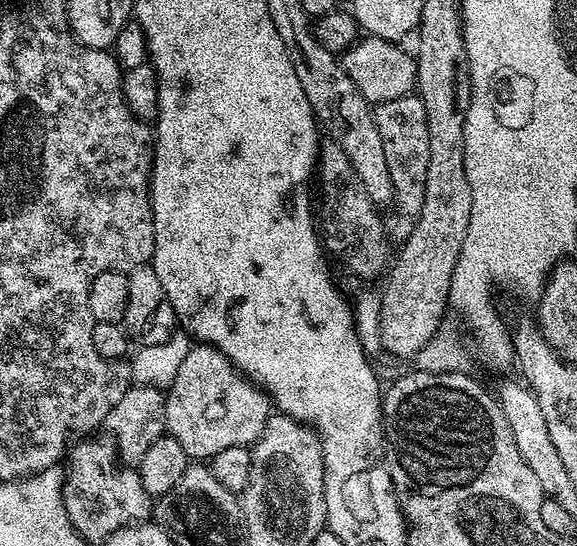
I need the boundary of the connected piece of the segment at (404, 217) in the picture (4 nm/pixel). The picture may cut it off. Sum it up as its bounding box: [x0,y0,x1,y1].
[373,95,428,238]

